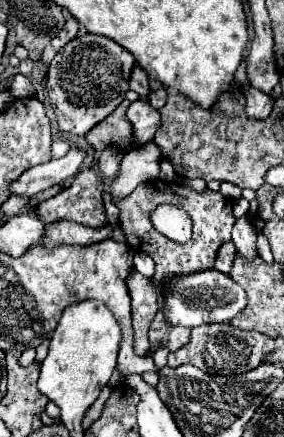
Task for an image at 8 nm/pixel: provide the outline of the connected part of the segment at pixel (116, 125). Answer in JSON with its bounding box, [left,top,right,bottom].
[85,101,133,159]

